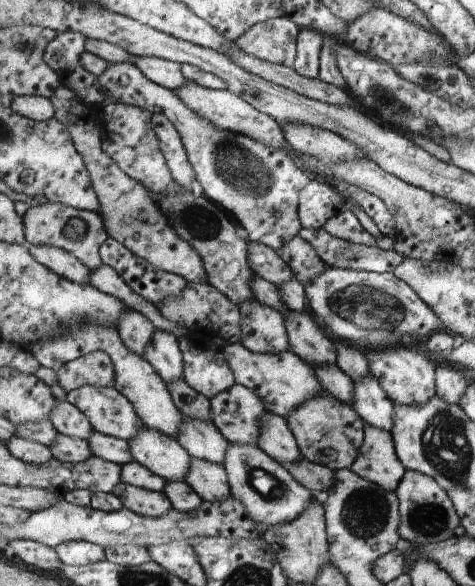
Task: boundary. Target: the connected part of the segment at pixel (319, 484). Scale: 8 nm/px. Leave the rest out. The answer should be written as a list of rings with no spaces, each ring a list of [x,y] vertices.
[[[306,458],[295,463],[288,463],[285,467],[294,475],[294,478],[301,482],[308,490],[320,492],[328,490],[337,483],[335,470]]]

